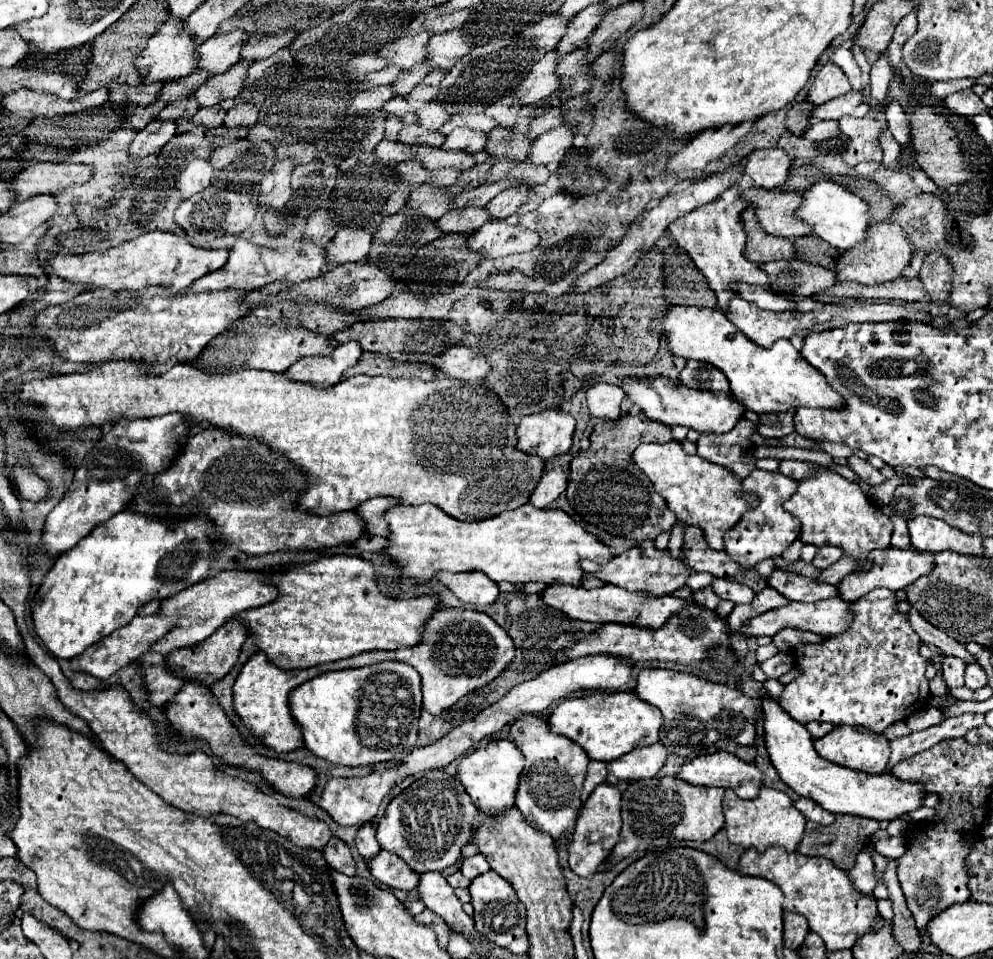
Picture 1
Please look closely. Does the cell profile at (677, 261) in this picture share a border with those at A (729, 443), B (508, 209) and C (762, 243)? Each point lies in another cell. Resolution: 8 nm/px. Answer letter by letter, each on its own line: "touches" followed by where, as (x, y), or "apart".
A: apart
B: apart
C: apart

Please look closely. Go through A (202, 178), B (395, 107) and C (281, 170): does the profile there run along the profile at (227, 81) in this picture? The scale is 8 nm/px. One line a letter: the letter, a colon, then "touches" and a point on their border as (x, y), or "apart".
A: apart
B: apart
C: apart

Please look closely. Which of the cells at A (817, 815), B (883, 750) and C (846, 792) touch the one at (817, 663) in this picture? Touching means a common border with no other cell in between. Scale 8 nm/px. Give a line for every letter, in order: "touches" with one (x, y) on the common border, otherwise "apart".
A: apart
B: touches (859, 726)
C: touches (788, 713)

